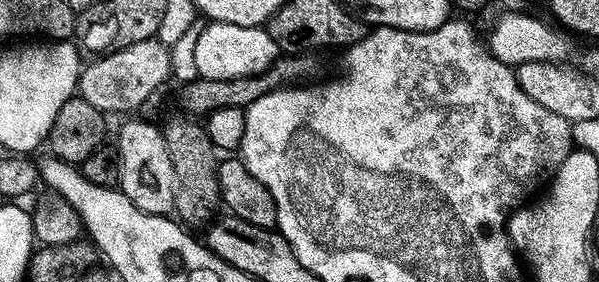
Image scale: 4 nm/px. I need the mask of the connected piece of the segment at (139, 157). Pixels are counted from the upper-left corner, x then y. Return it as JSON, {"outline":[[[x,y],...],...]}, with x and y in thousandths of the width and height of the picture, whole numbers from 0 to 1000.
{"outline":[[[212,429],[199,457],[197,667],[222,723],[244,755],[284,759],[292,734],[292,606],[272,461],[245,429]]]}

